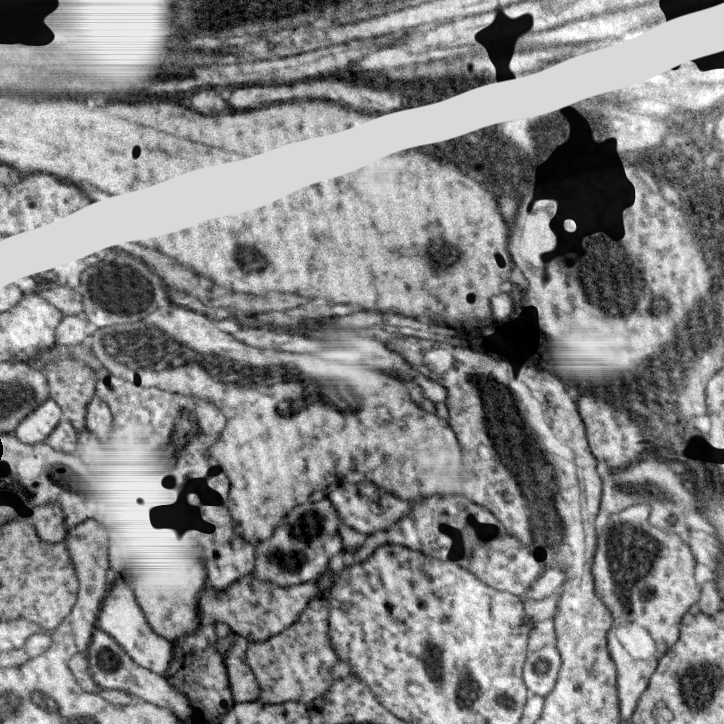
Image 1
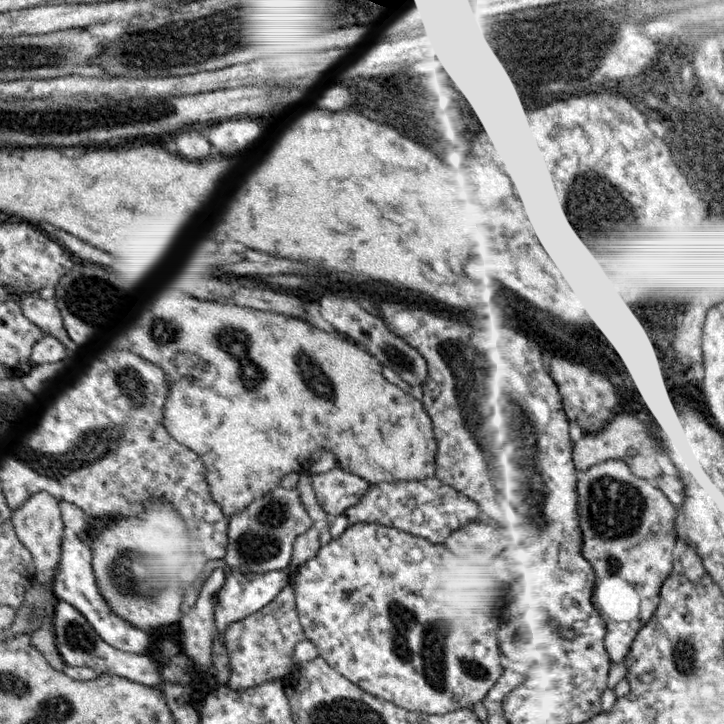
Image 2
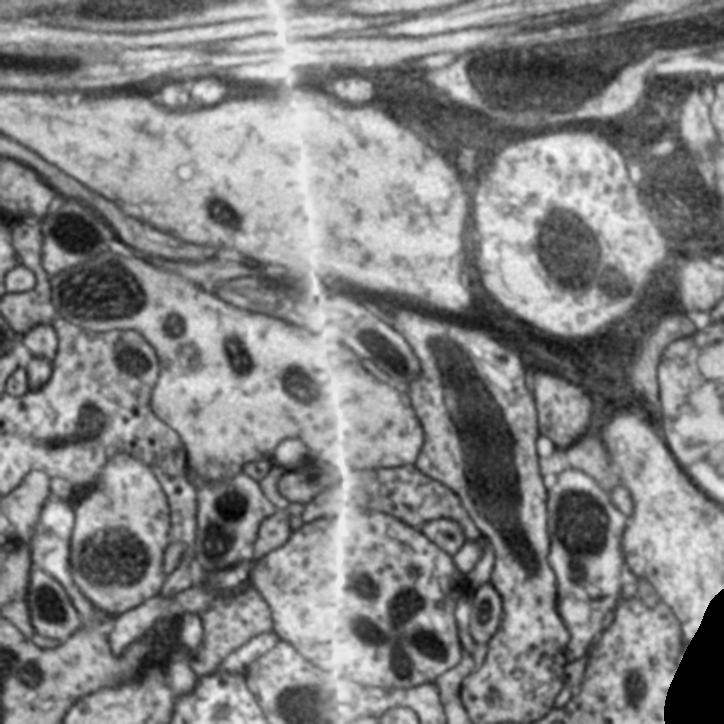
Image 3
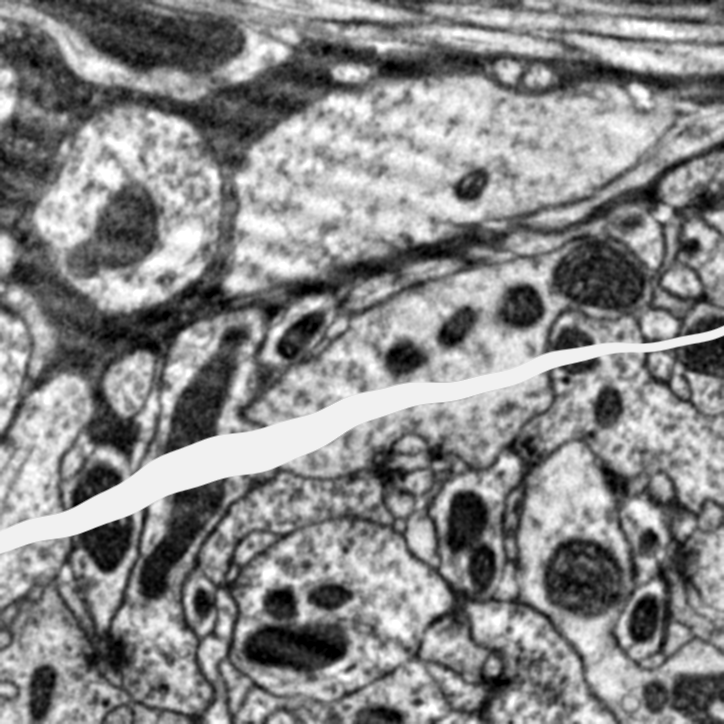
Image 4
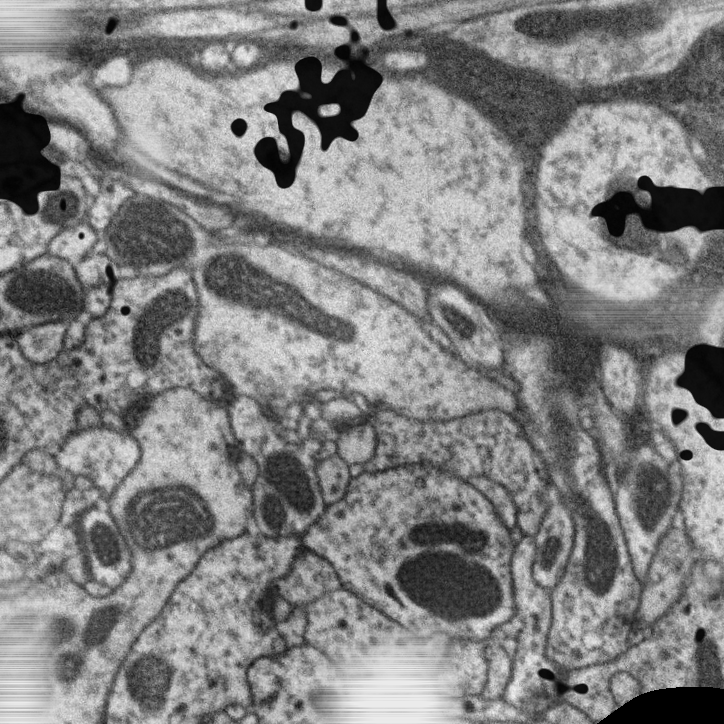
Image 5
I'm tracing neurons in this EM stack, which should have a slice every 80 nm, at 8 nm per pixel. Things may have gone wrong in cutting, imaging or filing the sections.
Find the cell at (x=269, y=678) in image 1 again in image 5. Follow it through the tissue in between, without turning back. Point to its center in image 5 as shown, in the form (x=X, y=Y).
(x=311, y=576)

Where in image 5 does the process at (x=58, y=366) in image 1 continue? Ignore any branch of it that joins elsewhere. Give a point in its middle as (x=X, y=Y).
(x=279, y=327)

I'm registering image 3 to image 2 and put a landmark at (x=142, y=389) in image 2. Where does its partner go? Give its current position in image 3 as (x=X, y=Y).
(x=145, y=375)

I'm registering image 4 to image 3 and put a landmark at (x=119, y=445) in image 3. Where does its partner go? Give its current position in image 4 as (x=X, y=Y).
(x=574, y=445)

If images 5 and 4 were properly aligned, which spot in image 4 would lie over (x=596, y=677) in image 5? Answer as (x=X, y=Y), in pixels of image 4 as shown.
(x=149, y=713)

